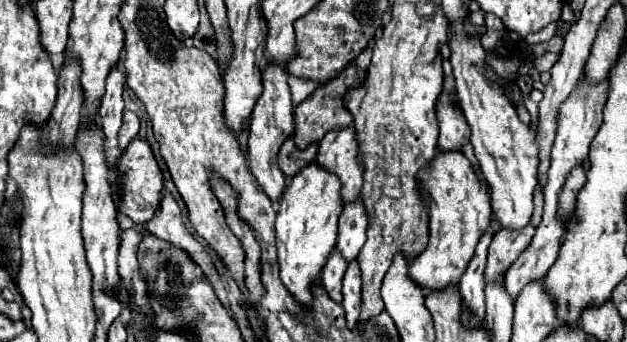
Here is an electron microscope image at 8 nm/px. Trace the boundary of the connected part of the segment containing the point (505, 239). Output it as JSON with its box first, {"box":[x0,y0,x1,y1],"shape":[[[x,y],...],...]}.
{"box":[486,222,534,280],"shape":[[[528,222],[528,226],[524,226],[520,230],[510,230],[510,228],[498,230],[488,248],[486,280],[494,278],[494,274],[506,274],[506,270],[510,268],[514,258],[518,258],[522,248],[526,248],[530,244],[532,236],[534,236],[532,222]]]}

